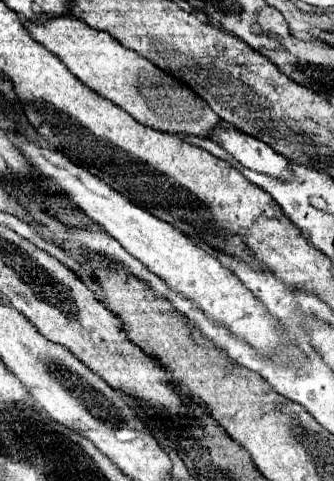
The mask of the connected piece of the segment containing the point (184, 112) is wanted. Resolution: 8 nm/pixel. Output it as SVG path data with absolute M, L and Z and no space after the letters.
M56 16L40 22L24 20L22 24L28 34L36 42L46 46L52 54L56 54L82 84L86 84L102 98L124 108L144 126L170 134L208 136L212 128L222 122L208 108L208 104L198 98L186 84L178 82L170 74L154 66L150 60L138 56L134 50L124 48L108 32L94 30L74 16Z

